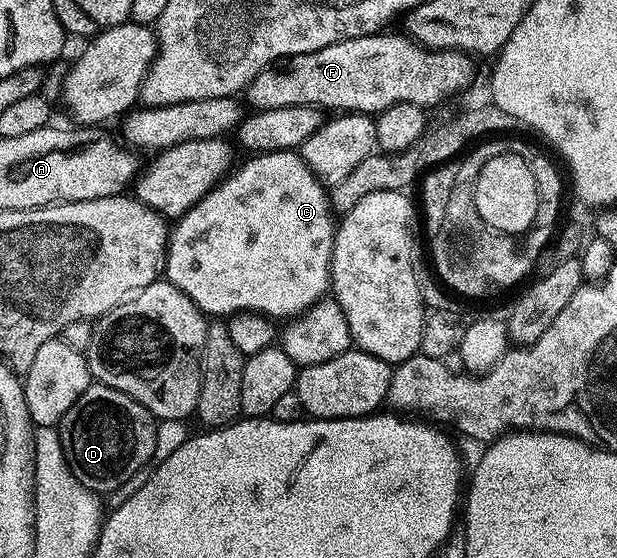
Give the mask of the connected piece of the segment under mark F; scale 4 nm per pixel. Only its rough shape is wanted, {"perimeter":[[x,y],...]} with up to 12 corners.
{"perimeter":[[406,34],[342,39],[266,67],[248,108],[432,109],[470,58]]}

